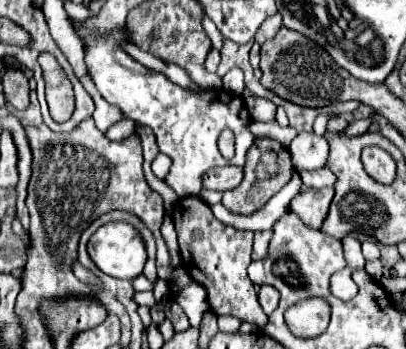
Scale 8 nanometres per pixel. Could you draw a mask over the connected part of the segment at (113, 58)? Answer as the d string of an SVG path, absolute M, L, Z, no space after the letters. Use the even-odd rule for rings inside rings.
M125 31L111 35L95 35L81 39L85 51L85 67L101 97L117 105L129 119L139 125L147 125L157 135L159 151L173 159L171 171L165 177L167 185L175 189L179 197L199 195L203 189L201 175L217 165L245 165L245 153L253 145L253 135L247 125L251 117L245 109L245 101L225 90L189 93L179 85L171 83L163 73L151 71L127 55L119 45L117 37L127 37ZM223 129L231 129L235 135L235 156L232 161L225 159L217 149L217 137Z

